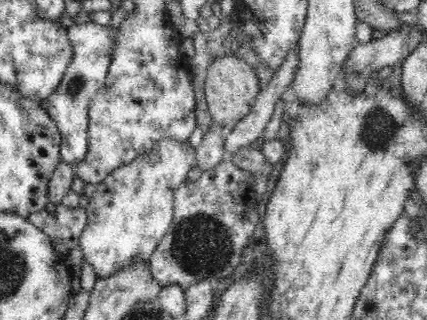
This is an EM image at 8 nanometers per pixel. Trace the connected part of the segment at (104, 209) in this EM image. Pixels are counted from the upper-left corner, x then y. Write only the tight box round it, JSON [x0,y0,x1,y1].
[79,139,196,279]

